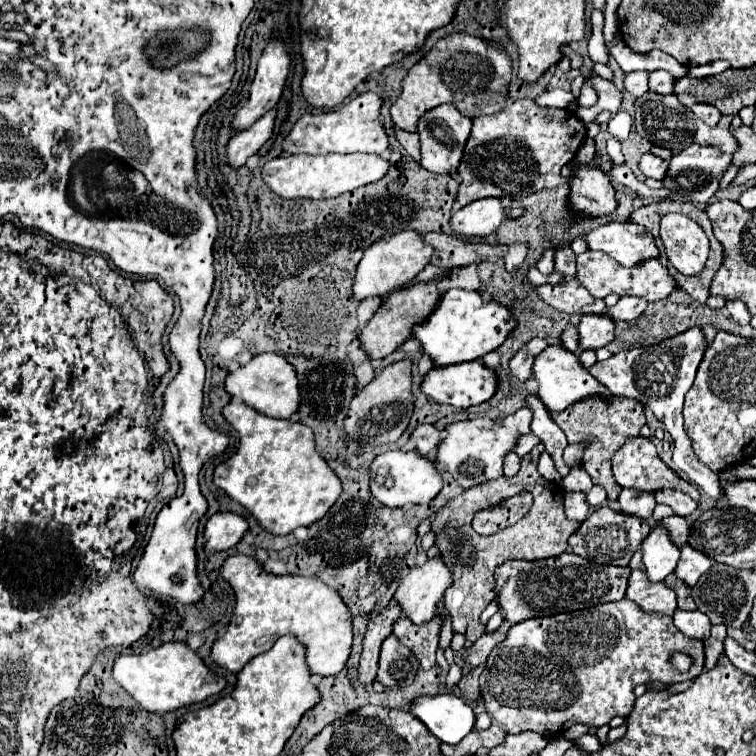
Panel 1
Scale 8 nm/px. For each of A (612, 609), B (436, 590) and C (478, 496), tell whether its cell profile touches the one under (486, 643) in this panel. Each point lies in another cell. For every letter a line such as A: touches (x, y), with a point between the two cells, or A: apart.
A: touches (496, 645)
B: apart
C: touches (477, 640)

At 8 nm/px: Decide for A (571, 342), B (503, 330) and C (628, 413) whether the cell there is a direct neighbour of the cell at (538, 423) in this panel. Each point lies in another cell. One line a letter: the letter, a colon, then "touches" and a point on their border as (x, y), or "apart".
A: apart
B: apart
C: touches (559, 427)

